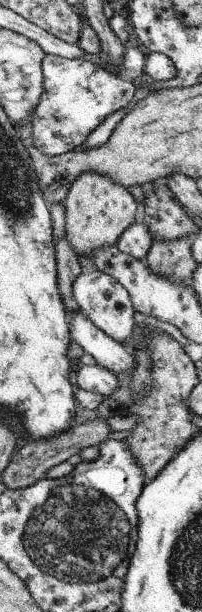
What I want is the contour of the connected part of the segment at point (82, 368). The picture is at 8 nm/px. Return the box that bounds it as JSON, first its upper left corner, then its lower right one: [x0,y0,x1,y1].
[73,365,119,398]

